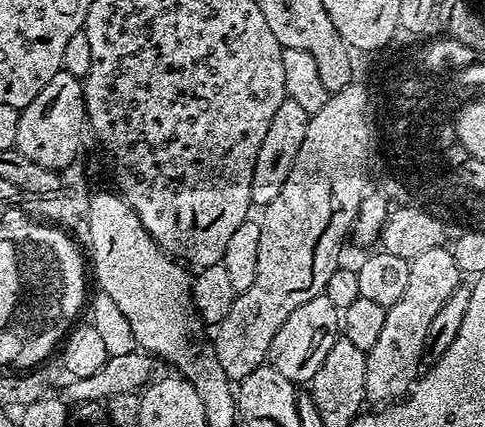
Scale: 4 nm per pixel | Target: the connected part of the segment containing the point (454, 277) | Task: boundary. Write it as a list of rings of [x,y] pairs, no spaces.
[[[439,242],[432,248],[417,251],[411,257],[410,279],[406,290],[402,293],[402,298],[398,298],[398,302],[387,305],[386,322],[378,333],[378,342],[374,342],[374,346],[370,346],[366,354],[364,395],[369,401],[384,400],[387,396],[402,391],[404,383],[417,375],[416,367],[419,366],[420,359],[426,356],[426,330],[430,330],[430,322],[442,302],[462,282],[459,261],[456,260],[453,249],[443,246]]]

